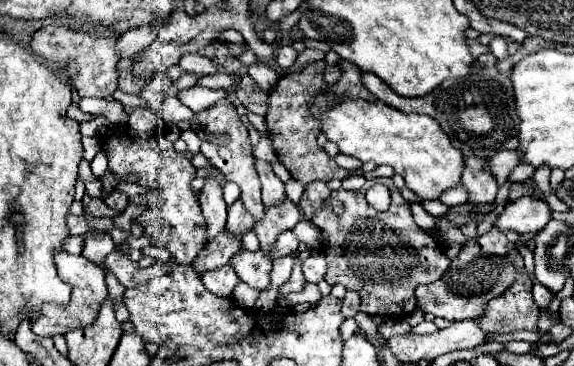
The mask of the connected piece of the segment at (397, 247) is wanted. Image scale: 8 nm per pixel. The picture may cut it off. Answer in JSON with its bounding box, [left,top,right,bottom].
[311,179,451,319]

